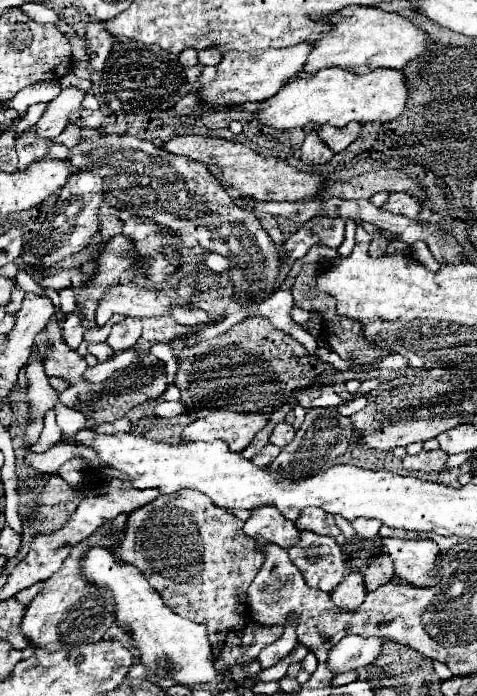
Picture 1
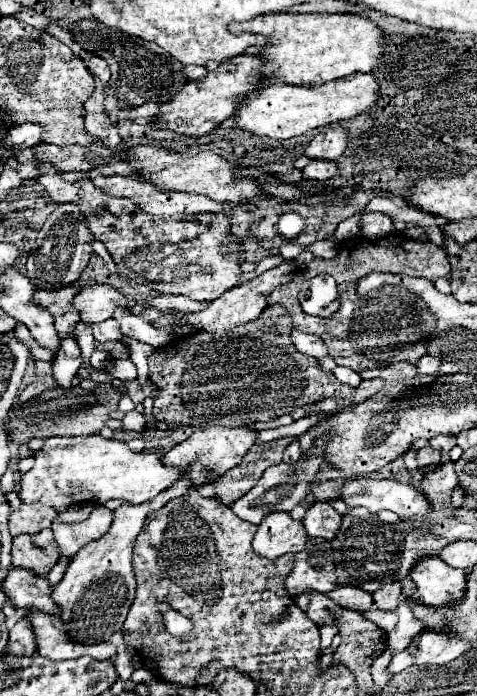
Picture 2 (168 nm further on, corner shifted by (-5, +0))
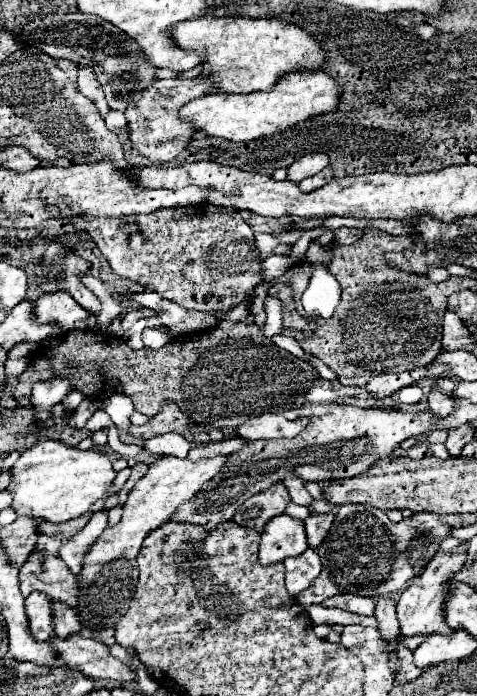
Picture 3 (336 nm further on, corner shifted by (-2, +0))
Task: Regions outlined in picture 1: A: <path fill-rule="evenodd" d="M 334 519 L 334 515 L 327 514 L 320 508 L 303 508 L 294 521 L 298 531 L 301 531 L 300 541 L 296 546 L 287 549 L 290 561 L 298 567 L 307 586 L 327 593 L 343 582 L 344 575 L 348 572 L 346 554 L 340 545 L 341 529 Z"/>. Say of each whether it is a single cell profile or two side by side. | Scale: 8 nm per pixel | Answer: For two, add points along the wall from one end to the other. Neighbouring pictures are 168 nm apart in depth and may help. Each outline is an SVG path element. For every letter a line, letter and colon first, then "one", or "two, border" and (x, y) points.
A: two, border (301, 531), (309, 529), (339, 540)

